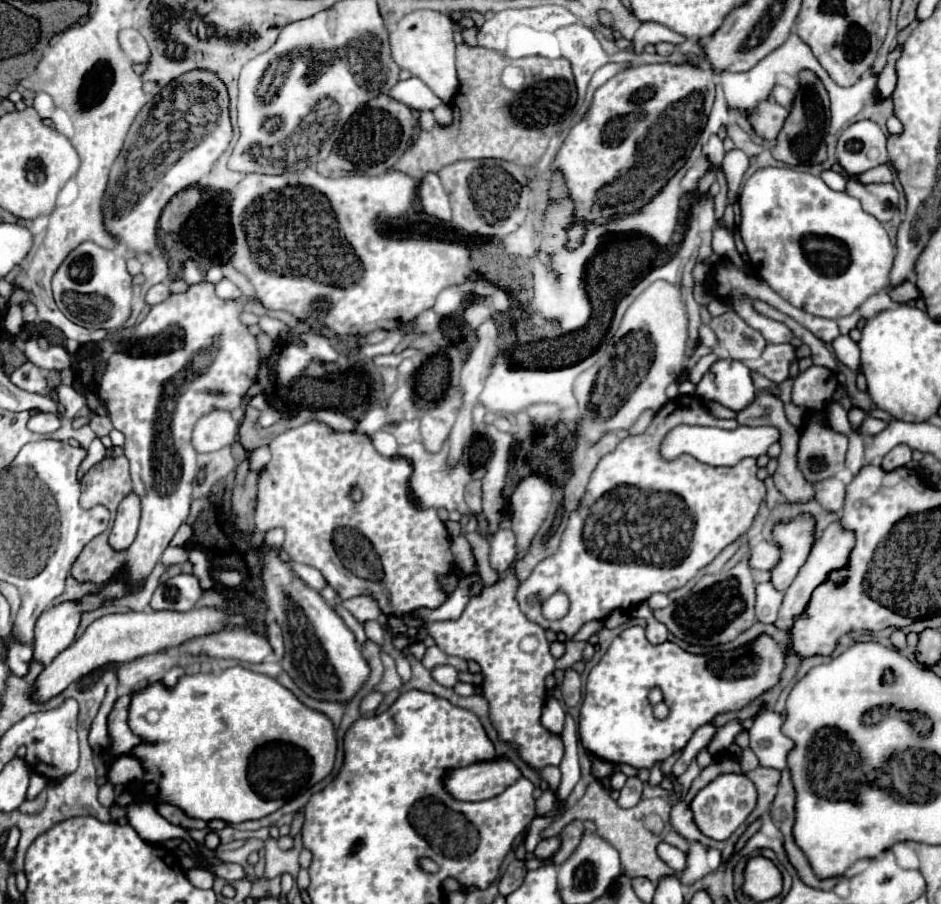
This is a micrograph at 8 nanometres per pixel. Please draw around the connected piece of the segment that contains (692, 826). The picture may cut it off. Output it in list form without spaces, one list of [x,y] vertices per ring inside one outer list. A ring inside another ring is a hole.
[[[685,796],[685,798],[679,800],[679,802],[673,806],[673,810],[671,810],[671,826],[673,826],[685,840],[689,840],[689,842],[701,842],[703,846],[707,846],[707,848],[717,848],[717,850],[721,850],[721,852],[723,852],[727,846],[733,846],[733,844],[737,842],[737,838],[735,838],[737,832],[735,832],[729,840],[725,840],[725,842],[715,842],[715,840],[703,836],[703,834],[697,830],[697,826],[693,820],[693,813],[687,803],[689,800],[691,800],[691,796]]]

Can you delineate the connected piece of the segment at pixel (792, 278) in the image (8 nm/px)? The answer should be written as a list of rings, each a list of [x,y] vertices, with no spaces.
[[[761,168],[757,170],[741,188],[741,196],[739,196],[739,204],[741,204],[741,224],[739,224],[739,234],[743,238],[743,244],[745,244],[745,250],[747,250],[747,256],[749,260],[753,262],[755,270],[759,272],[759,276],[779,294],[783,296],[787,302],[791,302],[793,306],[797,308],[803,308],[807,310],[809,314],[813,316],[821,316],[821,318],[841,318],[841,316],[849,316],[855,308],[859,308],[869,296],[877,294],[879,290],[887,288],[889,284],[889,270],[893,266],[893,258],[895,258],[895,248],[891,246],[891,240],[883,228],[883,224],[873,218],[871,214],[863,212],[861,204],[851,198],[849,194],[845,192],[835,192],[831,190],[819,176],[813,176],[813,174],[807,174],[807,172],[799,172],[799,170],[793,170],[793,168]]]

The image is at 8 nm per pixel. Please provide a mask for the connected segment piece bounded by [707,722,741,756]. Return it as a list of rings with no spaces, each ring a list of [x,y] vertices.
[[[729,722],[729,724],[725,724],[725,726],[721,726],[719,730],[717,730],[717,734],[713,736],[713,740],[711,740],[711,744],[709,744],[709,752],[713,754],[713,756],[721,756],[729,746],[731,746],[731,742],[735,740],[735,736],[741,732],[741,724],[739,722]]]

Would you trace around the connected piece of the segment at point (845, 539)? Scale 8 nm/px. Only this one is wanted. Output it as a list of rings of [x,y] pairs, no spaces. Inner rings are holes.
[[[833,522],[833,524],[827,526],[827,530],[823,532],[821,540],[817,540],[817,544],[813,546],[809,558],[805,560],[805,566],[801,566],[801,570],[797,572],[797,578],[795,578],[793,584],[785,590],[783,606],[781,606],[781,610],[779,610],[781,622],[791,622],[793,616],[797,616],[797,614],[803,612],[803,608],[805,608],[805,604],[809,602],[811,592],[815,590],[815,586],[821,584],[821,580],[825,580],[831,570],[837,570],[837,568],[841,568],[841,566],[847,564],[849,552],[853,550],[853,546],[855,546],[855,536],[853,536],[853,532],[843,530],[839,522]]]

